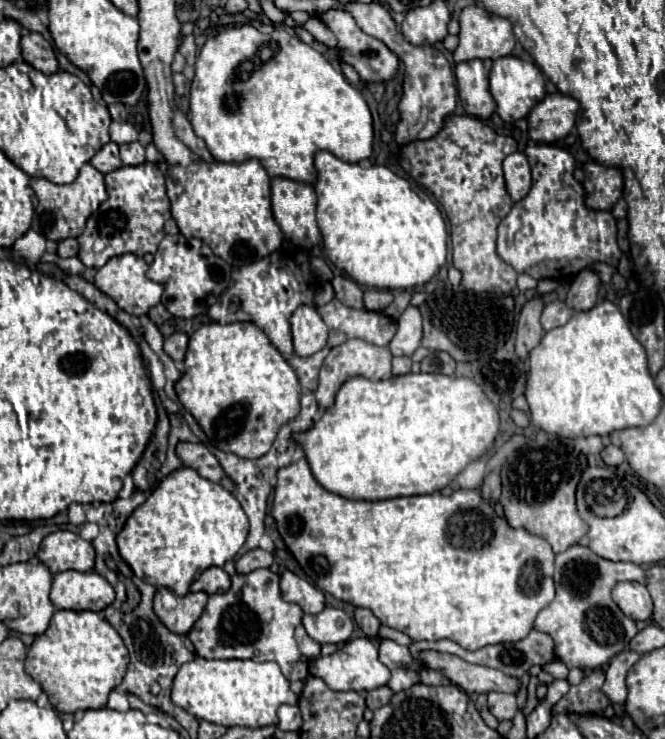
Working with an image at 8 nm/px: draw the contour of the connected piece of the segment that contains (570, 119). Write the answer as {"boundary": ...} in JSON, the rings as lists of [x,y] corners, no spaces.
{"boundary":[[[548,94],[528,114],[528,134],[536,142],[558,142],[576,124],[580,104],[566,94]]]}

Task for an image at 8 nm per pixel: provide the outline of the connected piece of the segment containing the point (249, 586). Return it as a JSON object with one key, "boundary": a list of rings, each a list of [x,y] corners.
{"boundary":[[[268,568],[250,572],[248,576],[232,576],[228,592],[212,594],[204,614],[188,632],[196,654],[202,658],[240,658],[254,662],[276,662],[288,680],[304,680],[308,676],[308,658],[298,650],[294,628],[302,622],[302,608],[280,596],[280,576]]]}

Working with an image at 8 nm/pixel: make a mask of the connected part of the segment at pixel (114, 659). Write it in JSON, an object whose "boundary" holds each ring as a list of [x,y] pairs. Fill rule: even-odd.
{"boundary":[[[56,610],[48,630],[36,636],[28,648],[26,672],[42,684],[50,704],[58,712],[78,712],[104,708],[108,694],[124,680],[128,668],[128,650],[120,634],[96,612]]]}

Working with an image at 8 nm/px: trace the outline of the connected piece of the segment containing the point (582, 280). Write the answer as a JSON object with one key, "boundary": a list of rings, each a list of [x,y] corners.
{"boundary":[[[592,268],[580,270],[580,274],[574,278],[570,292],[566,296],[568,304],[572,304],[574,310],[592,308],[598,298],[598,286],[600,286],[600,276]]]}

